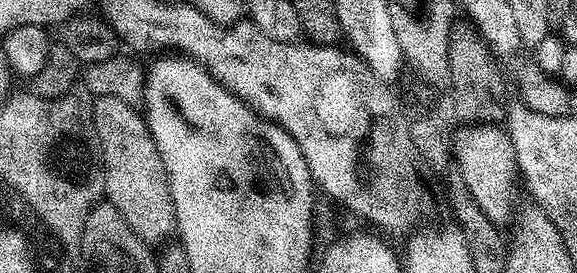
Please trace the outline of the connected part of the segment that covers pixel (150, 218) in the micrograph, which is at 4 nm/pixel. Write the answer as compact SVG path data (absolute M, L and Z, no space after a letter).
M97 95L94 98L94 123L98 140L102 144L102 170L106 174L106 193L105 197L109 202L121 212L124 220L147 244L162 244L167 241L169 234L175 233L178 221L174 211L174 201L170 191L170 181L164 168L164 160L160 160L160 152L152 140L150 130L146 126L145 117L138 114L133 105L125 103L112 95Z

